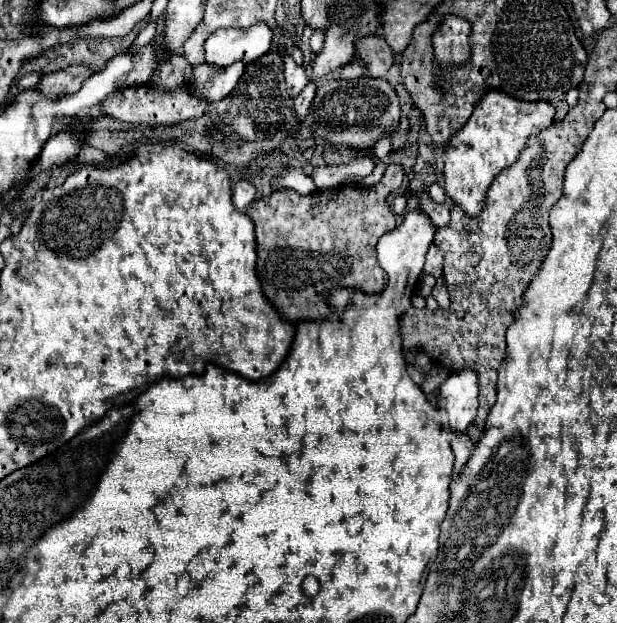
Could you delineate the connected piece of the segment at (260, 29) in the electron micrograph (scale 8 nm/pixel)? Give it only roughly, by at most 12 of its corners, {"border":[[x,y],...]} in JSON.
{"border":[[267,23],[219,29],[205,41],[207,63],[257,61],[271,49]]}

